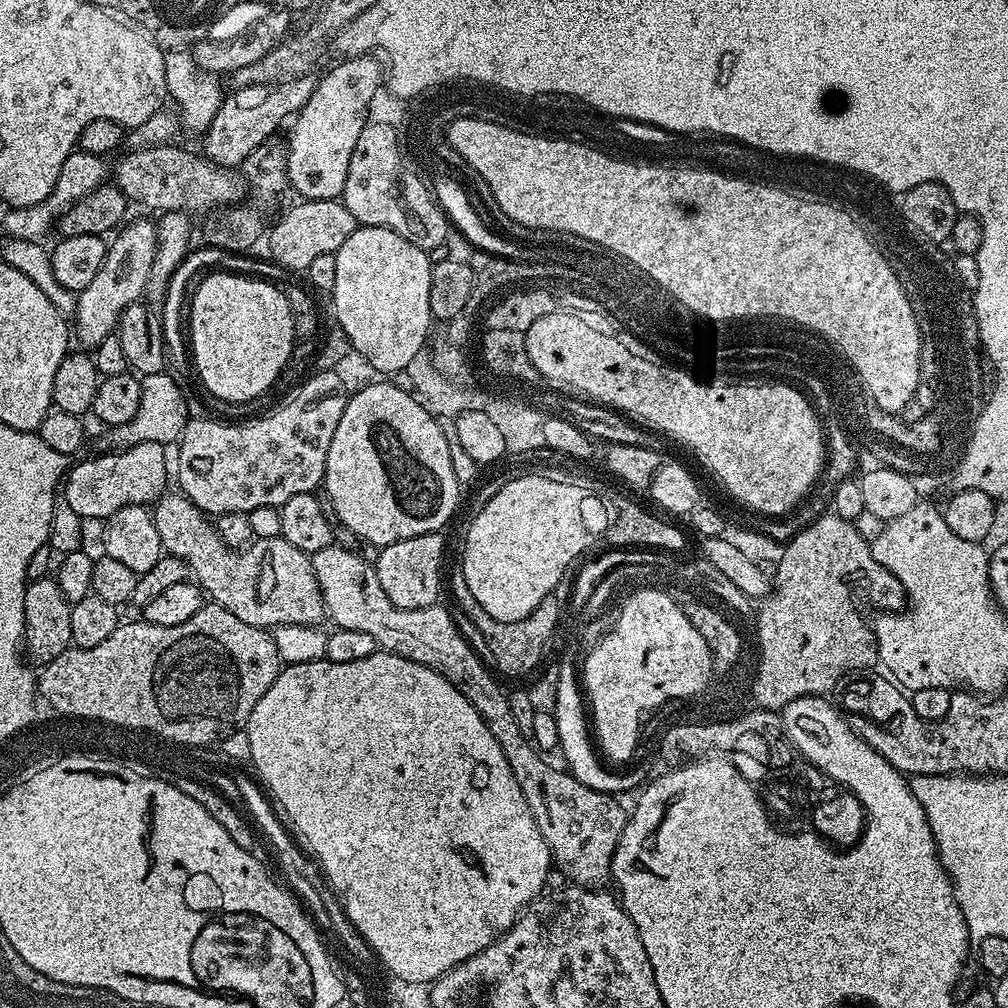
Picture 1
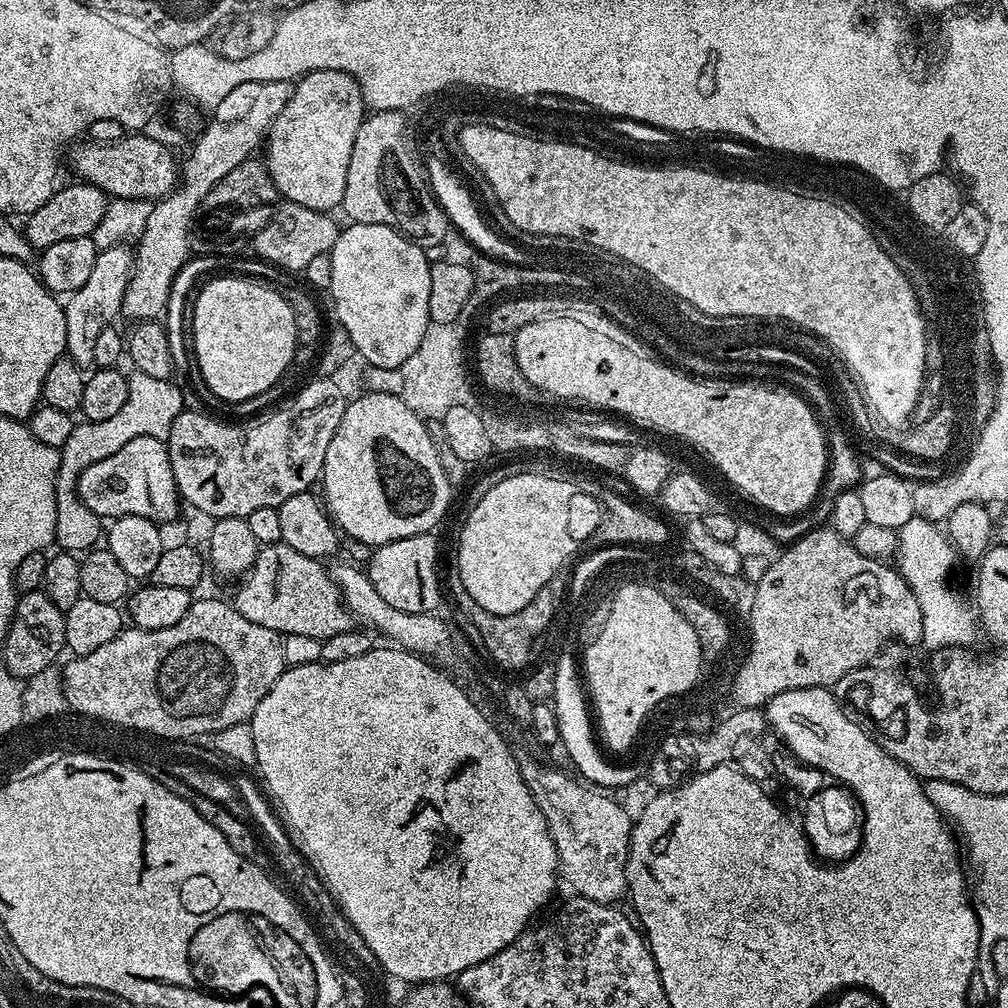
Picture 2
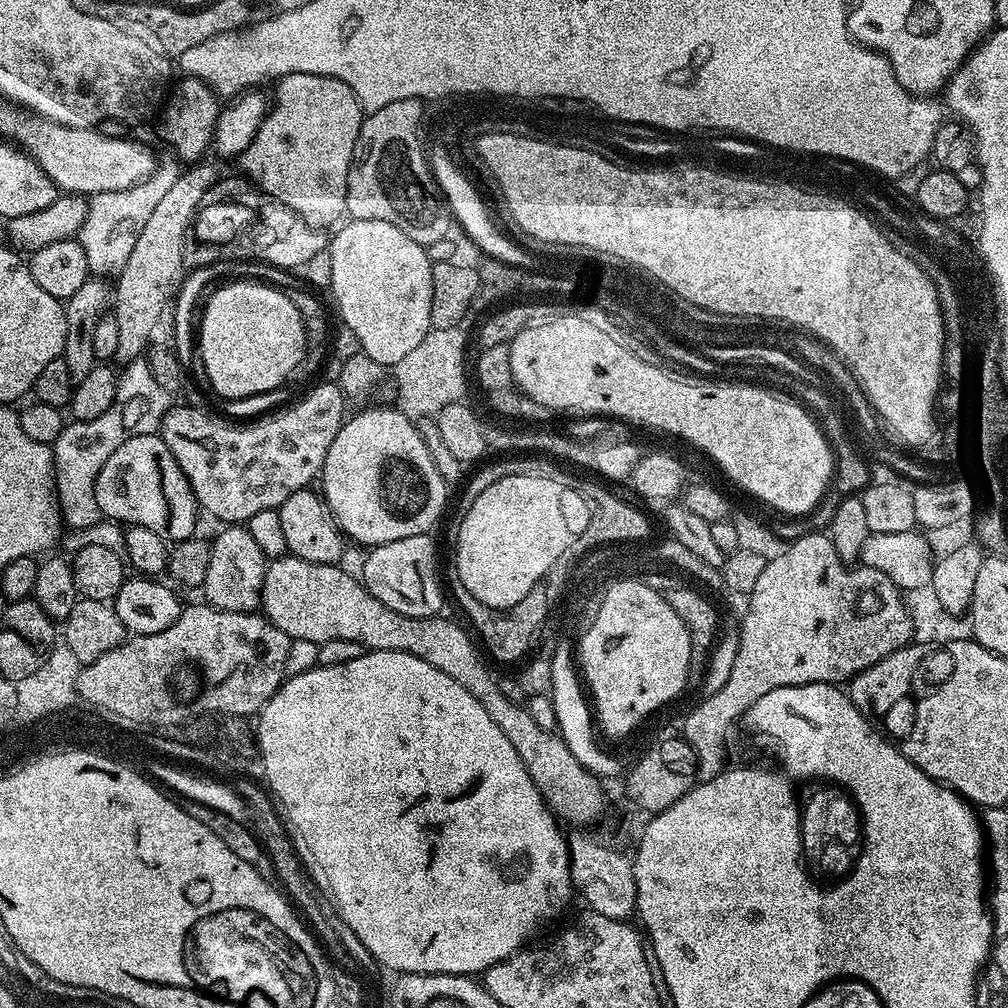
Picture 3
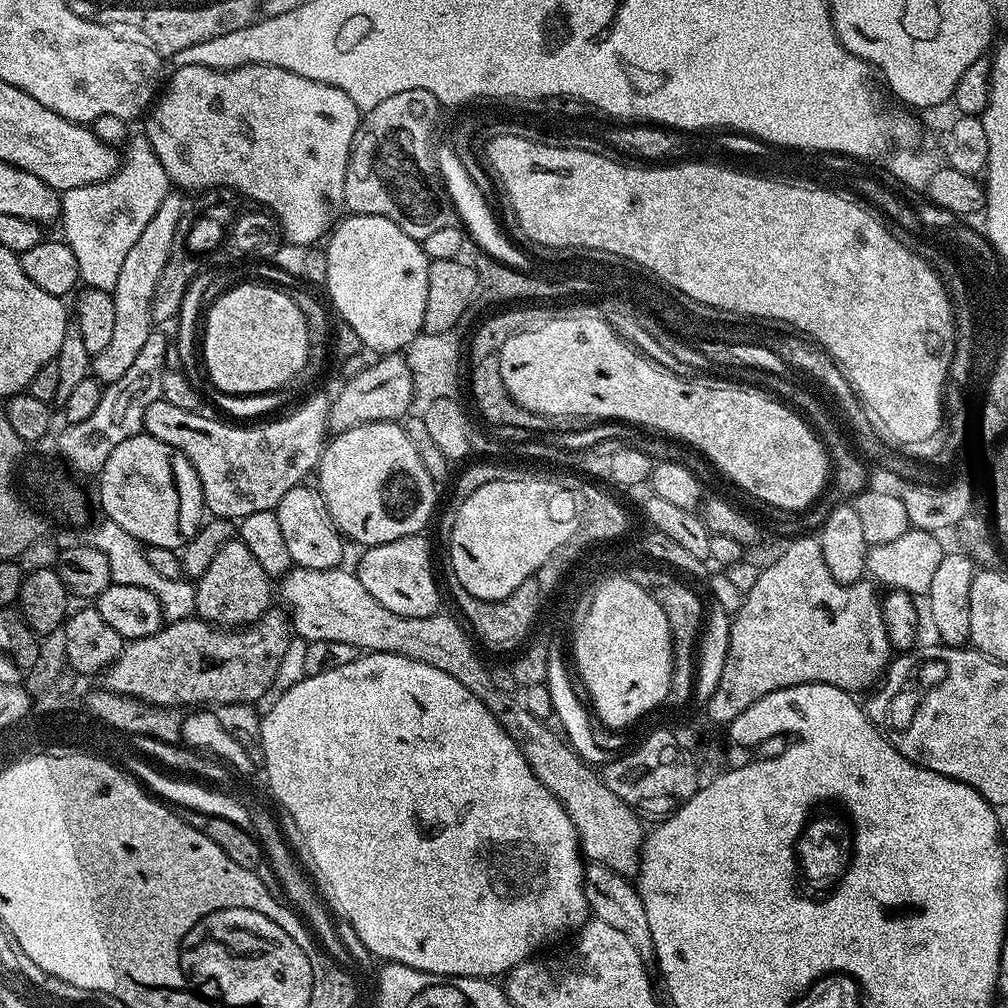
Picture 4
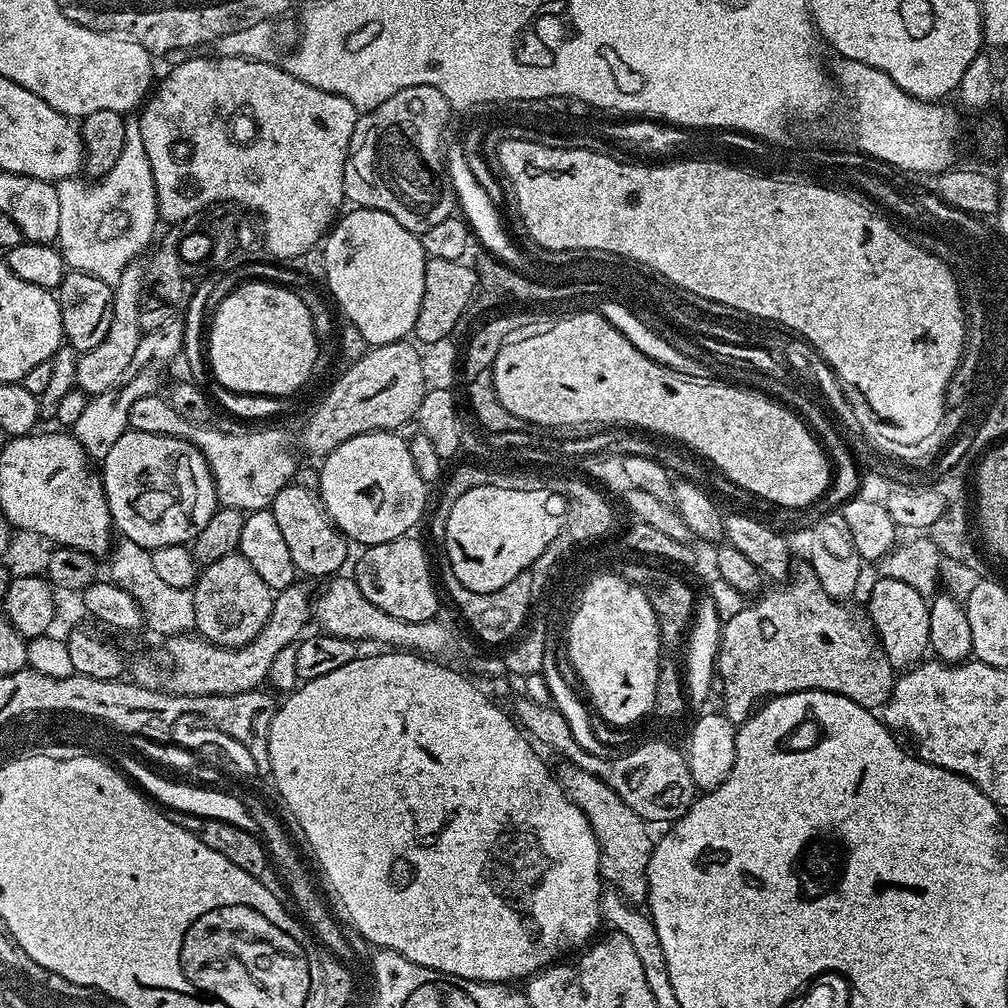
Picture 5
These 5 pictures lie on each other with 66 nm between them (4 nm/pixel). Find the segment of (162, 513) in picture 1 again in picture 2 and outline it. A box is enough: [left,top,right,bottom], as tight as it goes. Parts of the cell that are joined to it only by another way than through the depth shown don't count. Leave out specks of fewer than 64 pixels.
[234,542,352,642]

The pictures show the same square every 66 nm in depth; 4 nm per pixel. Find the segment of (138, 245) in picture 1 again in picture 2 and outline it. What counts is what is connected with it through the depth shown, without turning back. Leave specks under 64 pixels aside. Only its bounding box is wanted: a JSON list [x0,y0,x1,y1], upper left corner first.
[64,244,133,369]

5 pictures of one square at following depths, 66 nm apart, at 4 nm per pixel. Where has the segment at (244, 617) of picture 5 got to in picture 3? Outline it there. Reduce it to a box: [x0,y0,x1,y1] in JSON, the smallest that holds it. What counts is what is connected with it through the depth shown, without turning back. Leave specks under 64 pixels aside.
[202,526,269,612]

